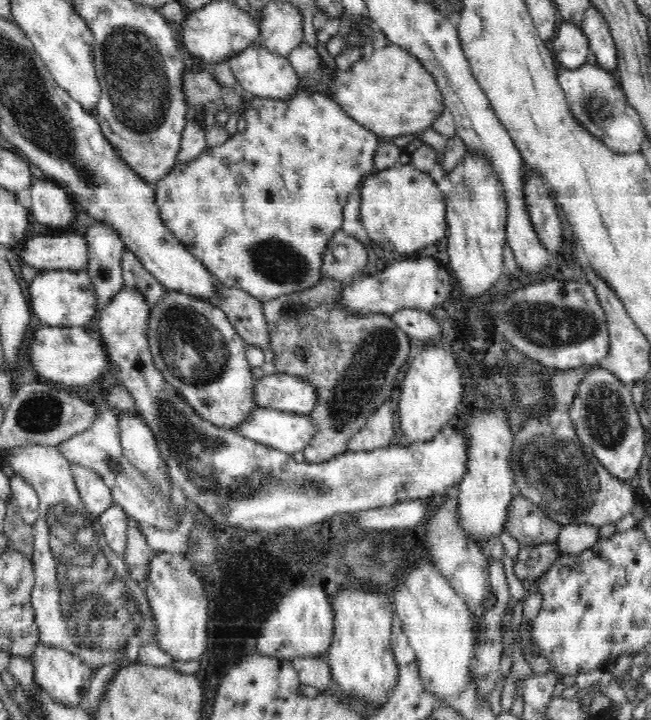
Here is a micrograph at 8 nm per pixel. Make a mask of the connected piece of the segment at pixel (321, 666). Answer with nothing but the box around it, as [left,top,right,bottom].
[290,654,333,692]

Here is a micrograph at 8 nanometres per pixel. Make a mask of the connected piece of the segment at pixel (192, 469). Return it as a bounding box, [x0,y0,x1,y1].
[97,286,467,532]

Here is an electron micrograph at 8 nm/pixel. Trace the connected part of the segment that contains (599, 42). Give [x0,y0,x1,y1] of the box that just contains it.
[581,6,618,74]

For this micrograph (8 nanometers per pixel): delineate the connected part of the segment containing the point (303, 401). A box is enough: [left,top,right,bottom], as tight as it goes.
[253,372,318,415]

